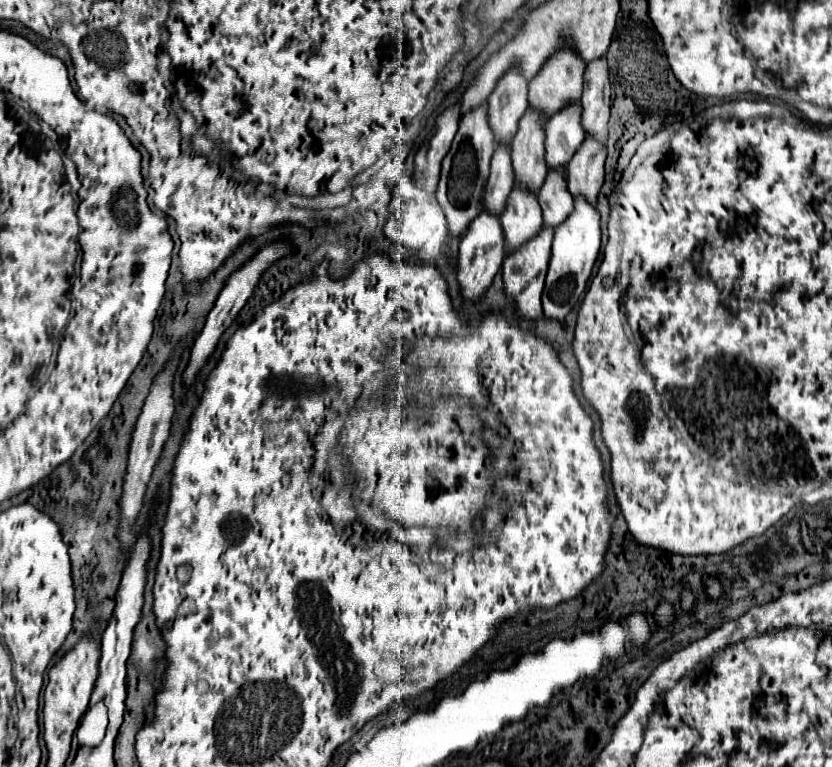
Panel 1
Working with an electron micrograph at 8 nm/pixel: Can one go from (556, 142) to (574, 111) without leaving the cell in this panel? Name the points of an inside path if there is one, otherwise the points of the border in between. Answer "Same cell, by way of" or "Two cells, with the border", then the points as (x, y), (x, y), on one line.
Same cell, by way of (558, 126)

